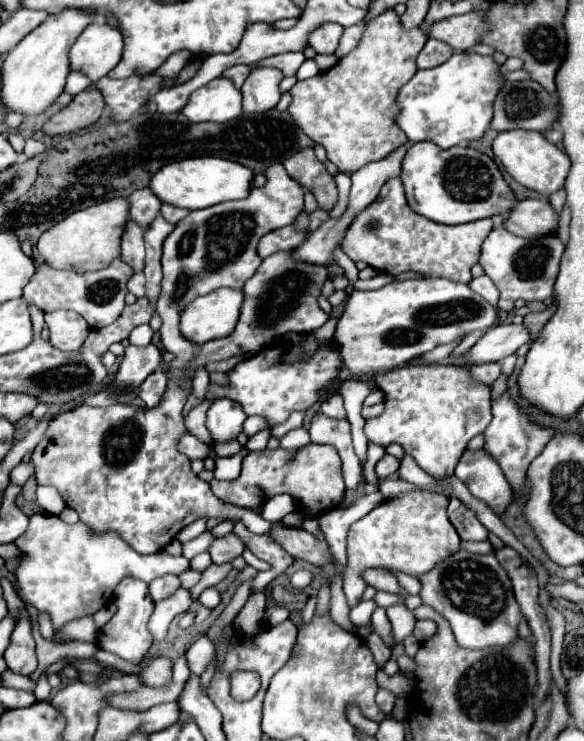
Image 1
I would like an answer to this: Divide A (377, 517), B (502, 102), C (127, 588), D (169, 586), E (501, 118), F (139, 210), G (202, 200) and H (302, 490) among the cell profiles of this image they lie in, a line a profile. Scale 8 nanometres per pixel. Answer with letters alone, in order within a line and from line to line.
A
B E
C
D
F
G
H

